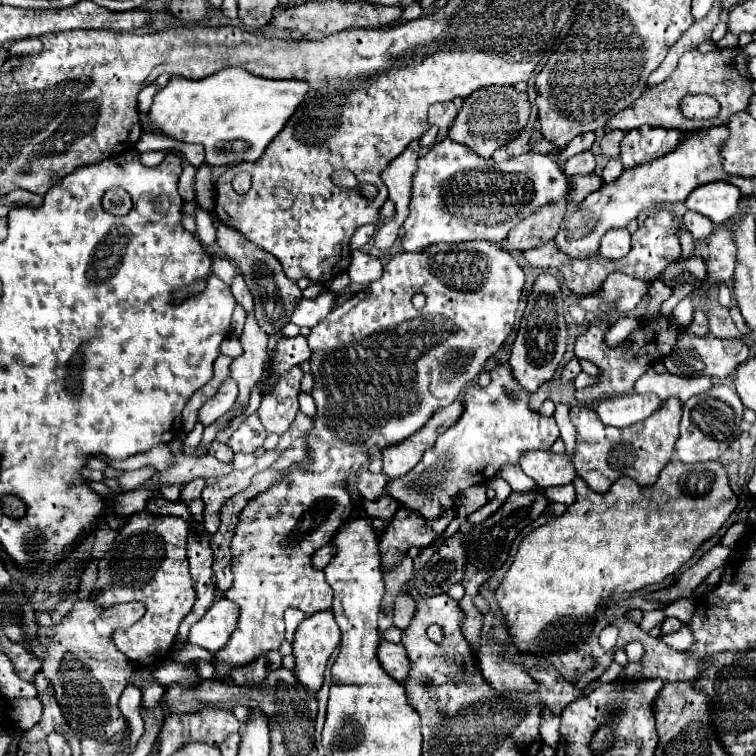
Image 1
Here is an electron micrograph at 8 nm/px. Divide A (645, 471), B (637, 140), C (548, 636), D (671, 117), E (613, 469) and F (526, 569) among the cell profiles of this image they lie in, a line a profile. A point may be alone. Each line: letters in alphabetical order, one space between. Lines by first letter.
A E
B
C F
D

